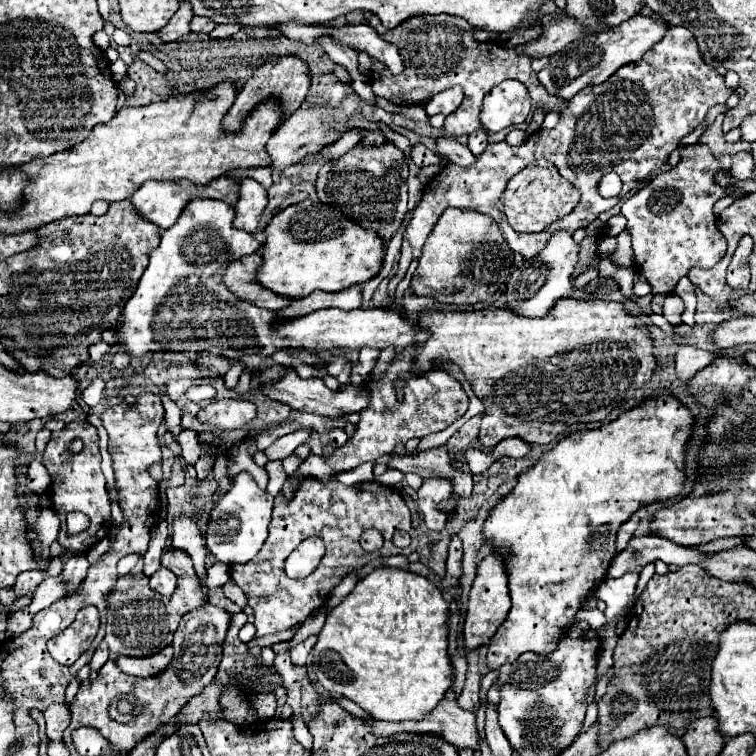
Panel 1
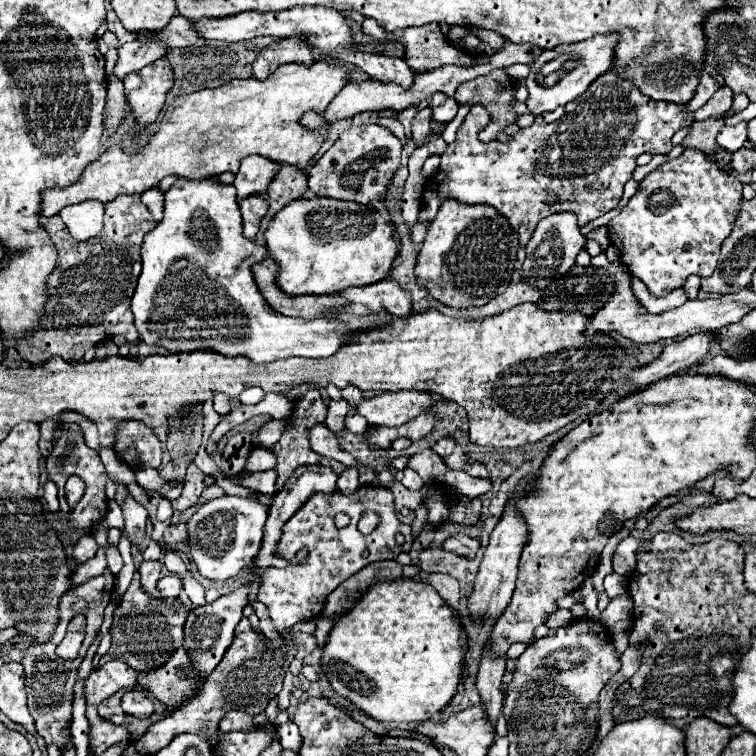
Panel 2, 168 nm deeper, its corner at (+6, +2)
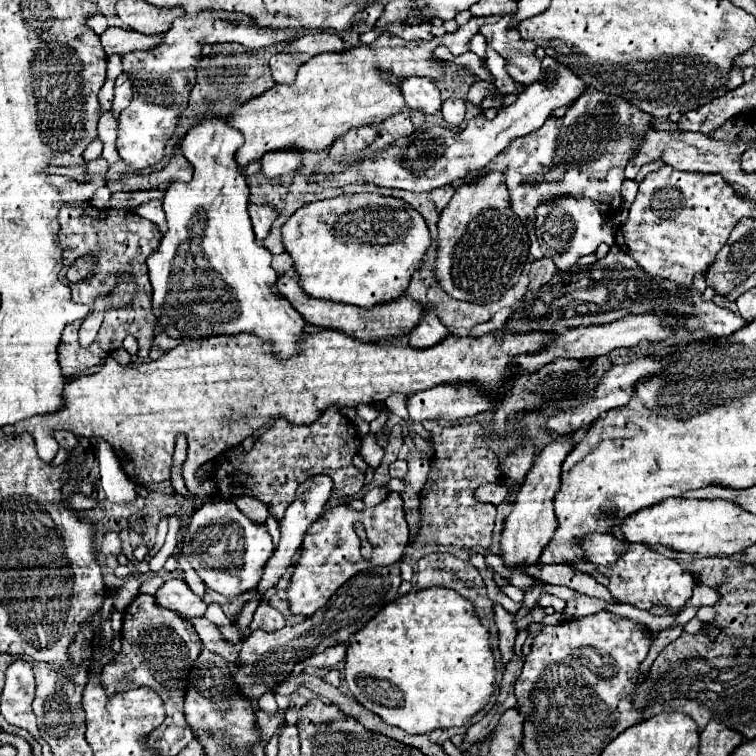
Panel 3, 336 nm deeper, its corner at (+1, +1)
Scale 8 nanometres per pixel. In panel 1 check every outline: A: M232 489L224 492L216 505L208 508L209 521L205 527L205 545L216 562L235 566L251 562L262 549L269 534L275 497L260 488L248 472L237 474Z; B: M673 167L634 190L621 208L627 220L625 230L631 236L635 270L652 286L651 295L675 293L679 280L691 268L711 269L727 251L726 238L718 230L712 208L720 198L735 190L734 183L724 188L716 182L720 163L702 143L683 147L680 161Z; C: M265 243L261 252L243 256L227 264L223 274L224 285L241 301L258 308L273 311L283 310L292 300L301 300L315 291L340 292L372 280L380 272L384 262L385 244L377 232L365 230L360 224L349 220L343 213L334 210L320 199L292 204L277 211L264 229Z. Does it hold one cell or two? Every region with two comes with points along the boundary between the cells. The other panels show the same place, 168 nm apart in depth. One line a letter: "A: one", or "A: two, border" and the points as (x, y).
A: one
B: one
C: two, border (261, 252), (262, 263), (257, 269), (257, 280), (272, 291), (291, 300)

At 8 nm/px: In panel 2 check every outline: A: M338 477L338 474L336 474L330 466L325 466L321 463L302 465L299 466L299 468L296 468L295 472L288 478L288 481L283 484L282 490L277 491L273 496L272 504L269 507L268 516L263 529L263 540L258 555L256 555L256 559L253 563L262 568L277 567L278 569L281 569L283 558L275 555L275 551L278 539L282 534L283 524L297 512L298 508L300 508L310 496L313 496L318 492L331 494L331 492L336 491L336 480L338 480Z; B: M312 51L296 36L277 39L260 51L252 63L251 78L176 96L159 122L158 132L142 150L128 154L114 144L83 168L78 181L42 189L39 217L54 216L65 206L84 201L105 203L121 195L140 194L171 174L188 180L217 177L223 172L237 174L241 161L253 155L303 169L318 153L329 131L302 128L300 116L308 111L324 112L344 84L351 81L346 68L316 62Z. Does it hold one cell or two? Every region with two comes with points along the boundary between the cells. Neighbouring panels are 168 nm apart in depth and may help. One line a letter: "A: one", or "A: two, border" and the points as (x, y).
A: one
B: two, border (315, 61), (309, 66), (301, 63), (286, 63), (279, 65), (264, 77), (252, 76)

